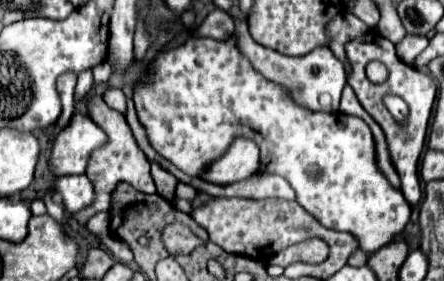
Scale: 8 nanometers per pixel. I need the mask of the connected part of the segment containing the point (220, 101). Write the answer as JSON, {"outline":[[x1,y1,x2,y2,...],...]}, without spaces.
{"outline":[[234,36,226,42,212,38,188,38,184,44,168,50,168,54,164,52,154,60,154,76,142,78,136,86,134,104,140,122,148,128,152,146,190,176,198,176,208,162,224,154,226,146,236,136,254,140,260,146,260,170,284,176,294,188,296,200,322,226,354,234,360,240,360,248,368,254,398,236,410,220,408,202,402,192,388,182,376,162,374,138,366,122,356,116,308,112,306,108,292,104,284,88,260,76,252,66,248,66,248,60,236,52]]}

